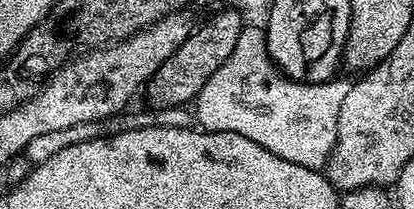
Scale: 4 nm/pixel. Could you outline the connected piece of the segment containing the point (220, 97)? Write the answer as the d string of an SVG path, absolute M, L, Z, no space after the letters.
M242 28L239 39L235 39L235 51L227 55L227 63L203 83L203 91L199 91L195 108L197 108L196 124L207 133L234 133L243 135L243 139L251 139L251 143L259 143L259 147L267 147L271 155L279 155L287 163L299 163L299 167L324 170L329 161L331 151L337 142L339 127L339 107L343 107L343 99L347 99L350 87L348 80L334 79L324 85L308 85L306 81L292 81L286 77L269 58L269 48L265 42L264 28Z

